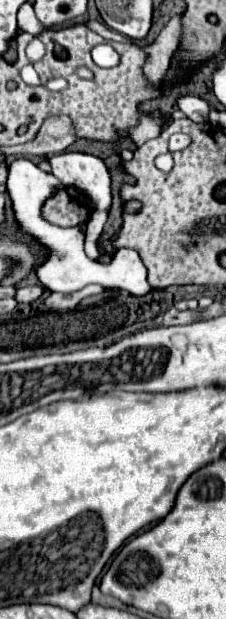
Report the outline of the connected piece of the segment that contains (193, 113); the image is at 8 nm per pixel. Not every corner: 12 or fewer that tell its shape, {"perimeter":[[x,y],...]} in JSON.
{"perimeter":[[181,97],[179,109],[195,123],[205,123],[209,103],[193,97]]}

